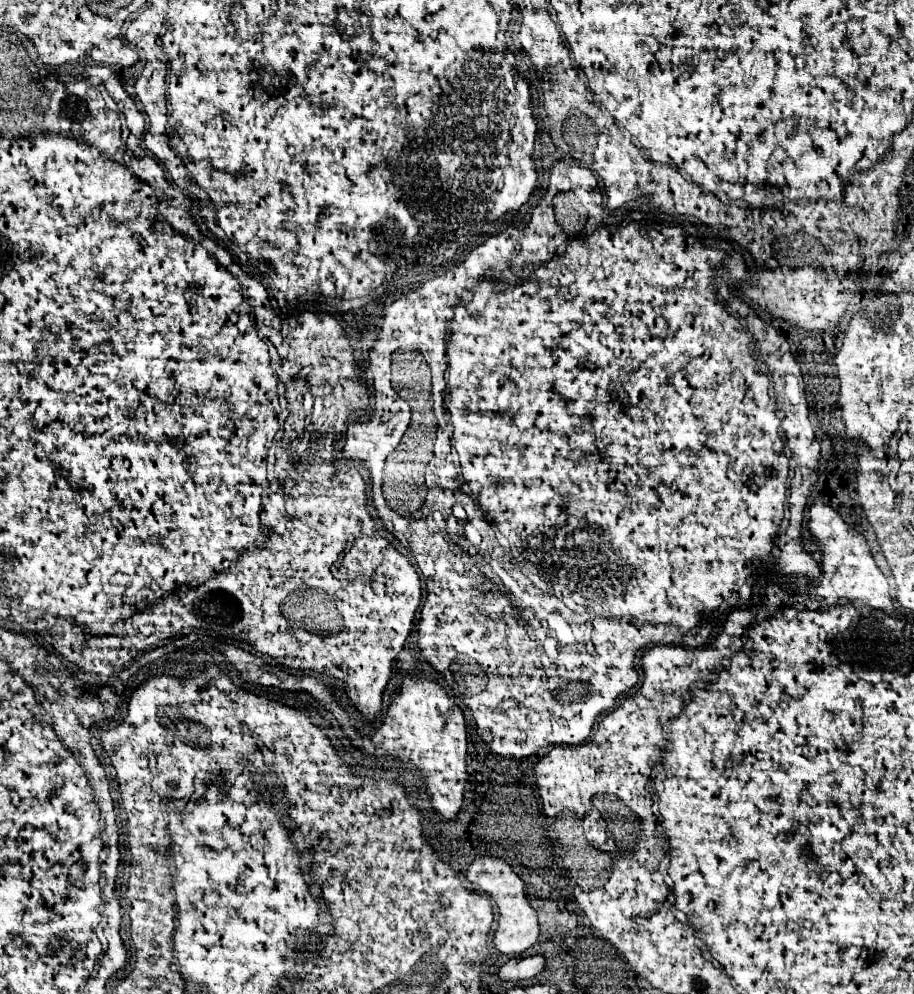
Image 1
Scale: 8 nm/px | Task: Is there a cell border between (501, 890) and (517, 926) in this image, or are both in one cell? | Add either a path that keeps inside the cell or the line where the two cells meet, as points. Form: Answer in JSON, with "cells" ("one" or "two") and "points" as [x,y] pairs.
{"cells":"one","points":[[505,909]]}

